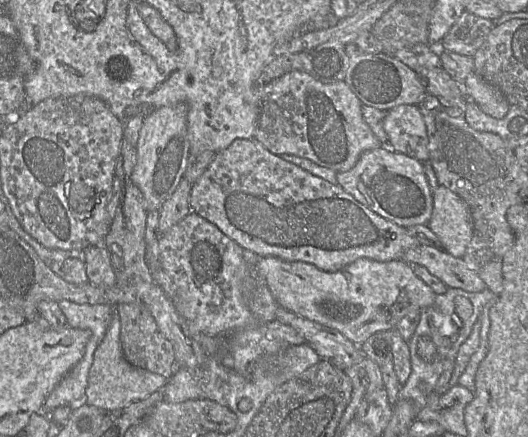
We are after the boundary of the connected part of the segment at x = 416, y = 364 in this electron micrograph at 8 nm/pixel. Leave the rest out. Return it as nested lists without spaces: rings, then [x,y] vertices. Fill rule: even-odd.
[[[447,288],[446,292],[436,295],[434,304],[429,308],[420,310],[420,320],[417,328],[407,342],[410,354],[411,372],[408,380],[400,387],[399,400],[413,400],[417,406],[423,407],[432,390],[431,383],[436,382],[443,370],[454,370],[456,356],[460,346],[471,334],[472,328],[484,309],[484,306],[496,296],[489,290],[469,293],[458,288]],[[430,337],[437,348],[437,357],[431,361],[425,361],[417,353],[417,344],[420,338]],[[420,383],[426,384],[426,389],[421,391]]]

